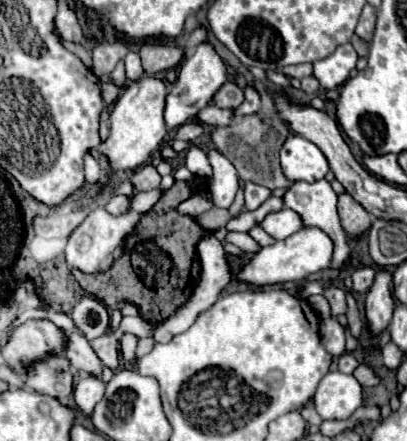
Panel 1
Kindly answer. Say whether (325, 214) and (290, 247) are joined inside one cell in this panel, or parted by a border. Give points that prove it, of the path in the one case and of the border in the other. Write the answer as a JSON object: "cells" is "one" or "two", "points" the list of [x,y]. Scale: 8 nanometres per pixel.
{"cells":"two","points":[[304,227],[321,228],[322,231],[325,231],[333,239],[333,242],[335,243],[335,251],[333,254],[331,267]]}

